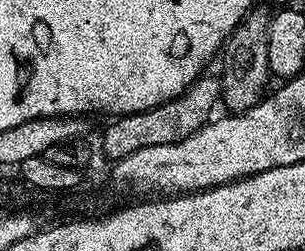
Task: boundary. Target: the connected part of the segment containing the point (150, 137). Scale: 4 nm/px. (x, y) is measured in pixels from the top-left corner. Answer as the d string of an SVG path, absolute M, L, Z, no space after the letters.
M198 77L182 92L179 98L159 104L150 110L123 114L112 119L113 122L101 134L101 150L110 160L126 158L131 152L139 152L139 148L155 148L159 144L175 144L187 140L200 126L210 121L214 113L213 105L218 105L221 96L220 77Z

